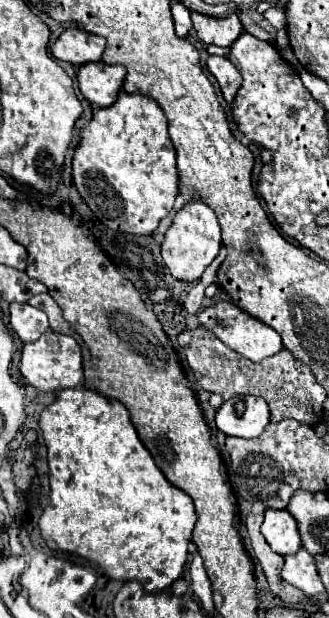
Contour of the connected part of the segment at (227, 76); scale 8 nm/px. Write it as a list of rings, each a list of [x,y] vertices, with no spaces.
[[[209,56],[207,68],[217,78],[221,92],[223,92],[223,98],[227,100],[227,104],[231,104],[239,86],[241,86],[239,70],[229,62],[227,56]]]

